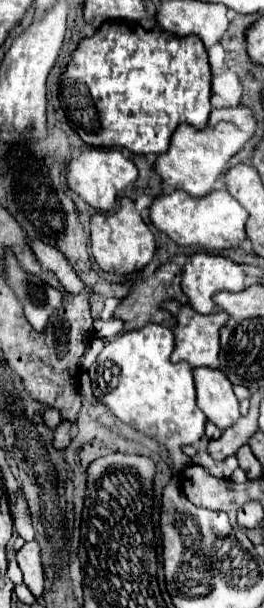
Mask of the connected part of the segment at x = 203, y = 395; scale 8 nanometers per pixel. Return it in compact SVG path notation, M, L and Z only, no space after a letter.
M207 367L193 369L193 377L197 387L197 407L221 431L231 427L241 413L229 379L219 369Z

